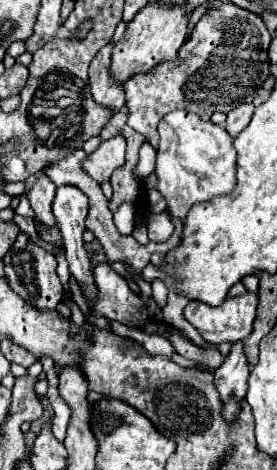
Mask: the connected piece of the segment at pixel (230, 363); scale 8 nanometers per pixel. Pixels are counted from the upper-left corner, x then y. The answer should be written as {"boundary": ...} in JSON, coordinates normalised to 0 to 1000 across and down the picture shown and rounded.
{"boundary":[[[848,728],[827,757],[812,762],[805,779],[776,787],[776,821],[812,855],[812,889],[834,898],[863,872],[870,847],[892,834],[892,804],[899,804],[899,770],[884,753],[884,728]]]}

